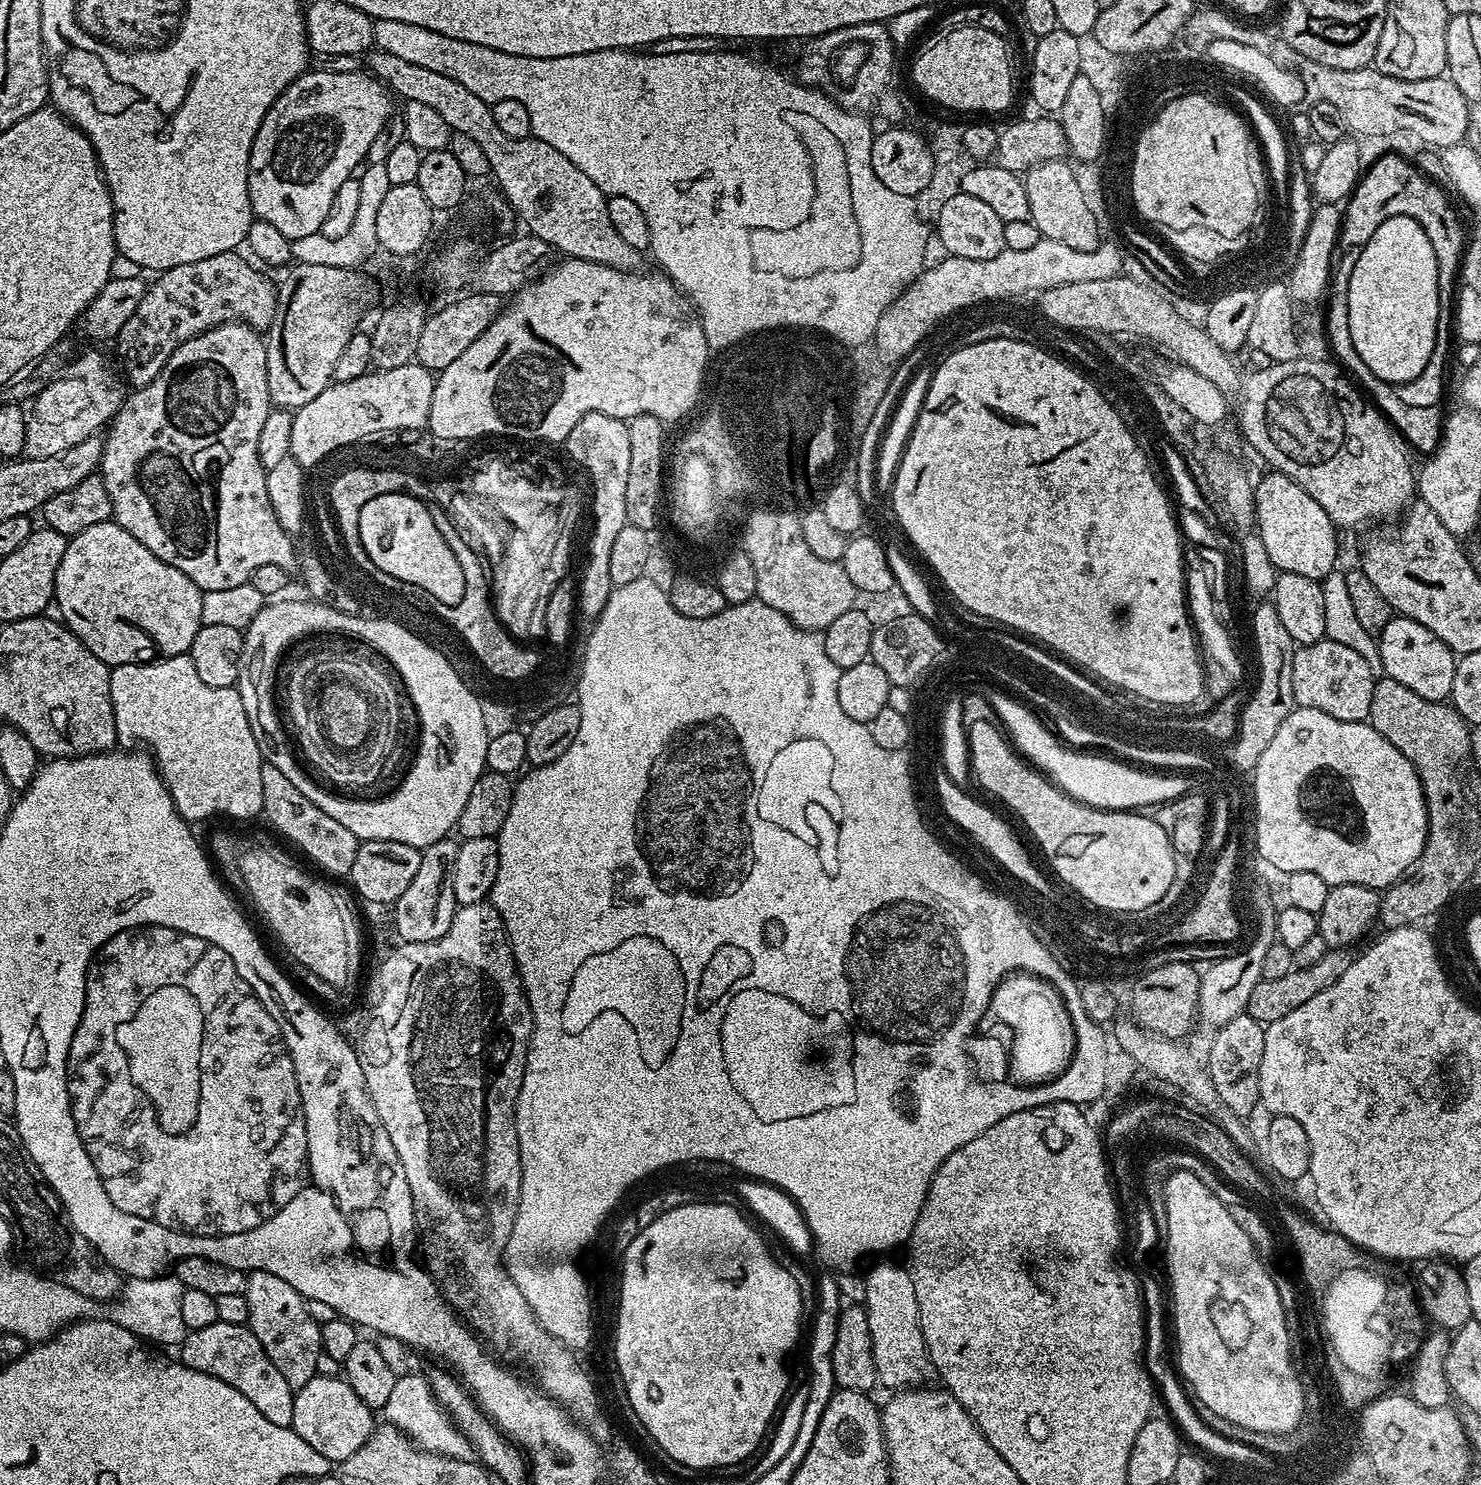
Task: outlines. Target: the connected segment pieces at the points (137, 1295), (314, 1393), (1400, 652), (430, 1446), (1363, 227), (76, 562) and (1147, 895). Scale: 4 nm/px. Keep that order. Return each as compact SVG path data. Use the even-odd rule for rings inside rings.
M161 1274L141 1280L129 1279L123 1285L120 1295L111 1301L110 1318L115 1324L130 1330L145 1342L178 1346L184 1341L184 1335L189 1332L186 1322L182 1322L184 1289L183 1282L174 1274Z
M316 1375L314 1378L310 1378L310 1382L306 1382L306 1386L295 1389L294 1418L291 1428L302 1438L302 1442L314 1446L314 1450L318 1450L318 1454L322 1454L322 1458L326 1458L329 1462L339 1462L350 1458L350 1454L354 1454L354 1450L358 1450L370 1438L373 1428L378 1424L378 1420L372 1416L375 1416L373 1409L368 1408L366 1402L362 1402L362 1398L358 1398L358 1394L354 1394L354 1390L350 1390L350 1386L343 1378Z
M1393 615L1392 620L1386 622L1386 626L1379 632L1378 643L1383 675L1394 678L1394 682L1402 682L1402 686L1414 690L1418 698L1444 702L1451 697L1457 653L1450 651L1446 642L1426 630L1426 626L1405 616Z
M406 1374L399 1375L389 1395L389 1401L382 1409L382 1414L387 1423L395 1425L406 1433L417 1447L425 1452L438 1453L440 1456L458 1458L459 1460L475 1459L475 1452L470 1442L460 1431L456 1429L449 1418L448 1413L437 1402L433 1396L432 1388L429 1387L427 1379L421 1375Z
M1380 156L1369 168L1367 165L1366 171L1357 180L1356 188L1342 208L1338 245L1342 255L1335 261L1332 269L1326 293L1328 309L1324 308L1322 312L1324 333L1328 339L1331 355L1347 369L1351 379L1366 393L1367 399L1384 413L1389 424L1400 432L1411 448L1414 447L1414 442L1411 442L1412 438L1441 438L1445 413L1440 413L1441 409L1437 406L1409 406L1407 402L1402 402L1402 398L1398 398L1396 388L1378 379L1374 370L1370 370L1370 366L1366 366L1366 362L1358 358L1354 350L1354 338L1350 338L1348 325L1348 283L1350 274L1354 274L1354 262L1358 254L1366 246L1366 242L1374 238L1374 230L1378 230L1378 226L1382 226L1386 218L1409 216L1415 220L1418 219L1418 208L1412 208L1412 206L1414 206L1414 174L1419 172L1421 169L1404 156Z
M112 520L98 522L98 526L90 526L87 530L82 530L82 534L71 537L66 546L66 554L62 554L62 562L58 562L54 604L55 607L60 607L60 613L58 613L59 619L68 625L68 629L74 633L103 664L109 666L115 666L117 664L146 664L165 656L185 655L185 653L191 649L192 643L194 642L194 634L198 634L198 630L201 626L200 619L202 618L203 597L204 593L201 592L199 586L194 582L190 582L190 578L186 578L186 574L182 574L182 570L178 570L174 566L162 562L162 558L150 554L150 550L146 550L146 546L142 546L142 542L138 542L138 538L134 538L134 534L130 534L121 524L115 523Z
M977 722L967 729L971 775L985 788L984 792L1003 802L1009 813L1028 821L1029 826L1041 835L1045 848L1048 848L1049 856L1052 856L1061 875L1076 884L1076 888L1081 888L1085 895L1092 896L1095 904L1134 904L1136 910L1142 910L1143 907L1158 902L1162 894L1170 890L1170 882L1174 879L1172 856L1168 856L1168 840L1164 840L1164 832L1160 832L1160 828L1153 824L1148 824L1148 820L1136 820L1132 816L1100 816L1100 812L1088 812L1088 808L1076 808L1072 800L1064 800L1060 792L1052 792L1043 781L1032 776L1032 772L1027 772L1022 765L1016 764L1016 760L1012 760L1012 752L1008 752L1009 746L1004 748L1004 744L1000 744L1003 734L1000 728L992 732L992 728L988 728L988 724L983 722Z

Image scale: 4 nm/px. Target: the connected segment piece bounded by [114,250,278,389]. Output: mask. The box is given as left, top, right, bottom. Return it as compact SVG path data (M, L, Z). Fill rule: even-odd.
M239 251L223 252L214 254L210 258L202 258L198 262L186 262L182 266L168 268L159 273L156 280L147 285L144 290L142 302L138 302L138 310L130 314L126 326L116 335L114 341L115 359L123 378L133 389L144 388L150 382L154 382L156 375L166 366L170 354L182 346L190 338L194 338L203 332L218 327L220 324L239 322L248 324L251 328L264 330L264 327L272 320L272 315L277 315L276 288L259 272L259 267L251 268L246 261L240 257Z

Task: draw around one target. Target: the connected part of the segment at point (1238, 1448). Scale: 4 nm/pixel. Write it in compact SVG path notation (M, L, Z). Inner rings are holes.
M1142 1271L1139 1273L1138 1279L1145 1308L1145 1368L1153 1381L1153 1385L1157 1388L1159 1397L1161 1394L1166 1408L1170 1412L1168 1413L1169 1417L1187 1441L1189 1439L1194 1445L1222 1460L1237 1460L1238 1465L1246 1466L1248 1456L1252 1456L1252 1452L1248 1452L1251 1446L1243 1444L1240 1441L1232 1441L1230 1437L1215 1431L1207 1423L1204 1416L1199 1412L1199 1409L1197 1407L1196 1409L1194 1408L1195 1403L1191 1400L1171 1360L1169 1351L1168 1354L1166 1352L1166 1332L1164 1330L1164 1312L1166 1316L1166 1306L1165 1303L1164 1306L1162 1304L1162 1290L1159 1282L1152 1275Z

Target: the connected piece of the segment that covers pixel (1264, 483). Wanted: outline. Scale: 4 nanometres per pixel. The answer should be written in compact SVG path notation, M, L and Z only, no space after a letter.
M1275 470L1265 471L1260 481L1255 481L1255 531L1270 556L1277 573L1302 574L1321 581L1334 571L1336 564L1336 535L1338 529L1326 510L1286 474Z

